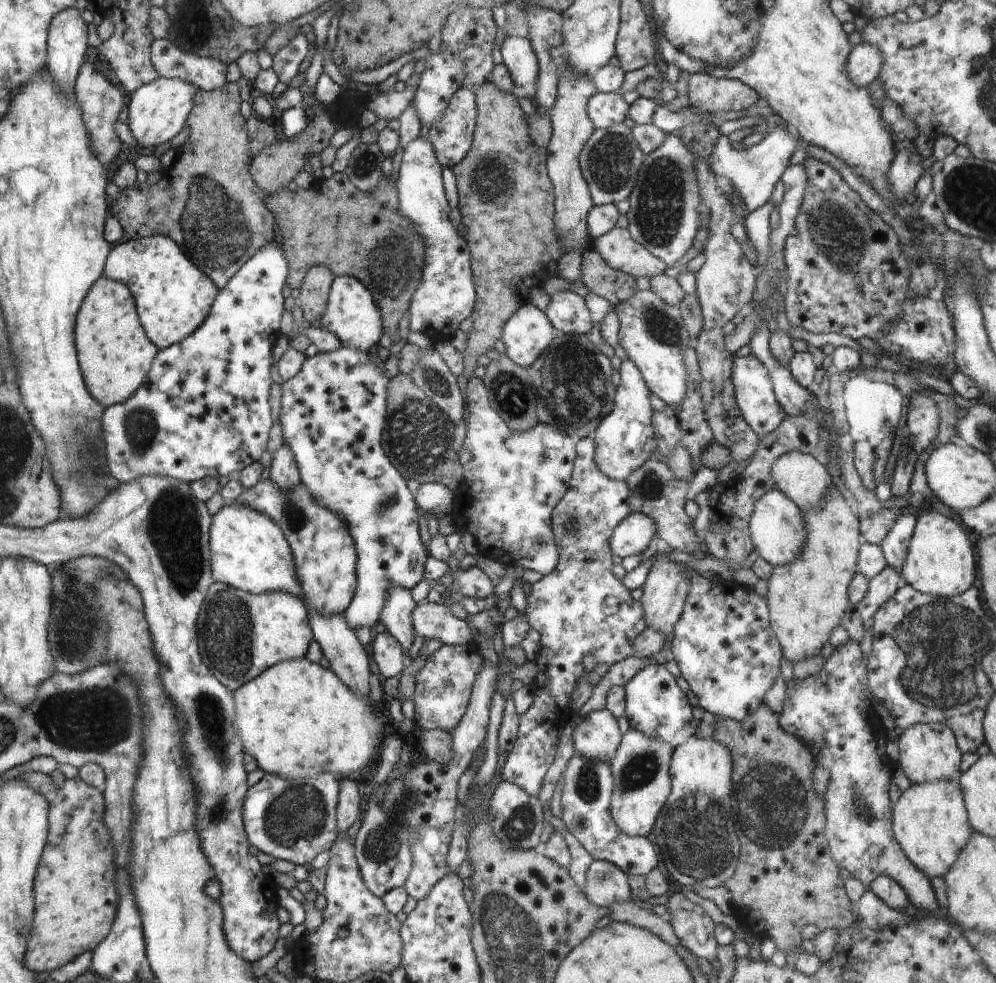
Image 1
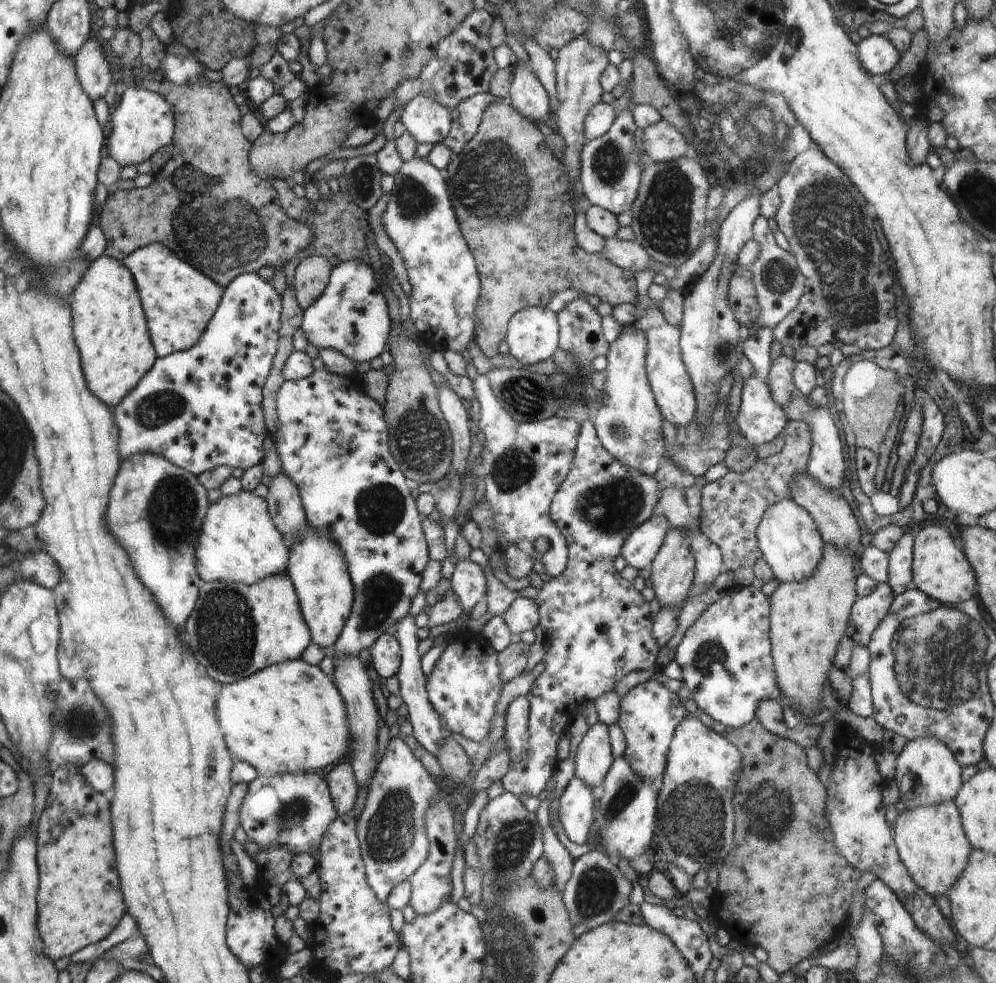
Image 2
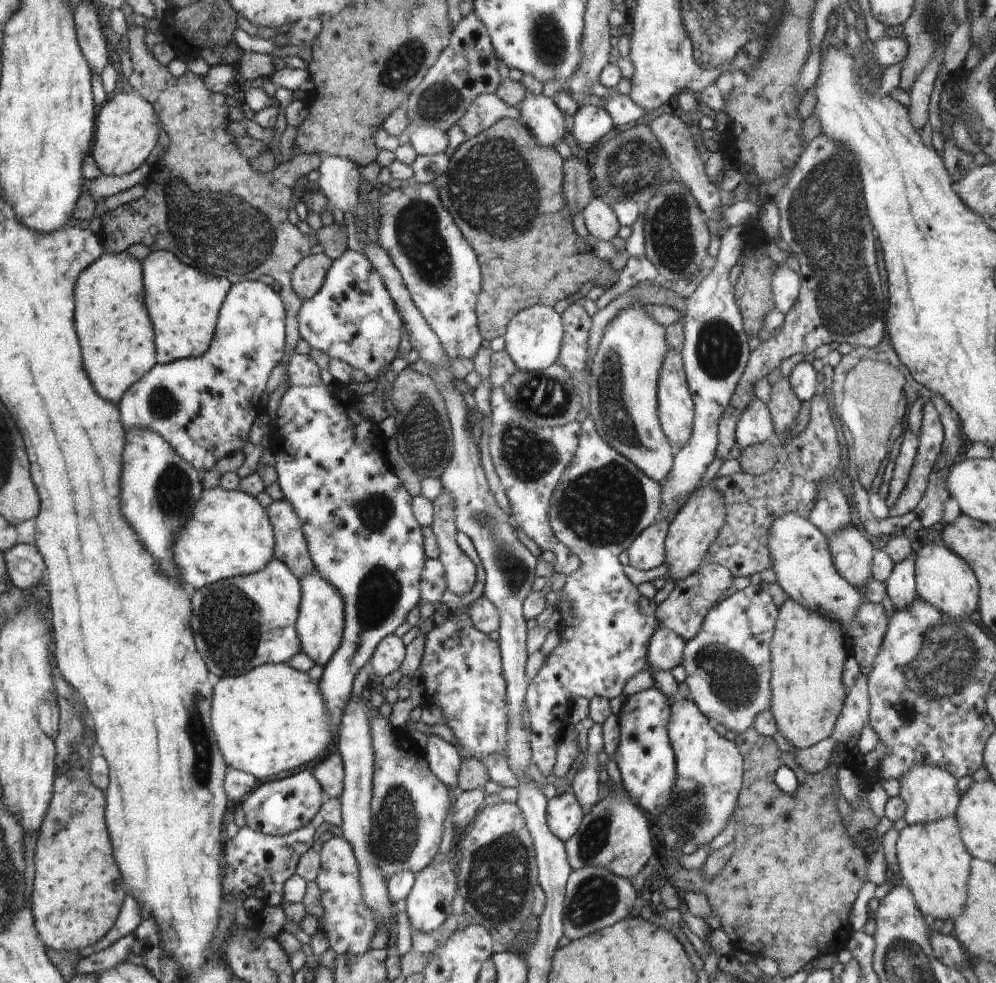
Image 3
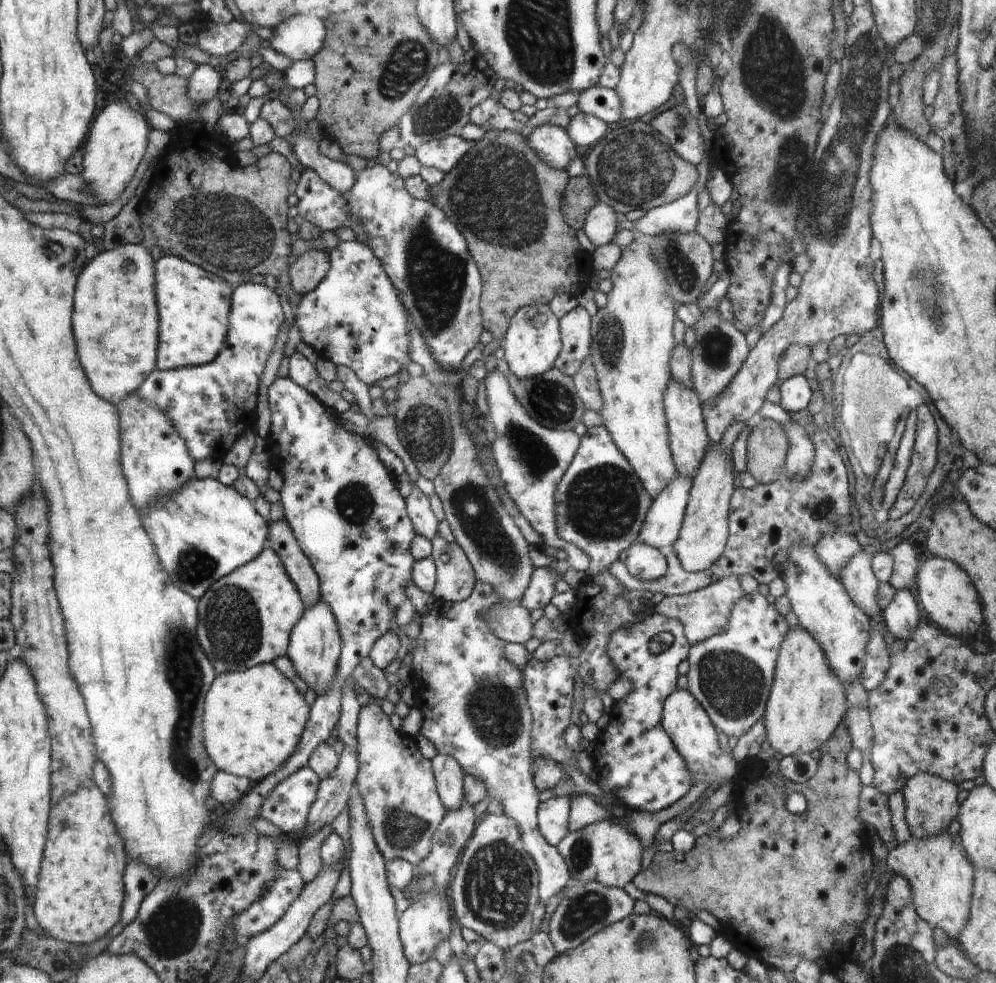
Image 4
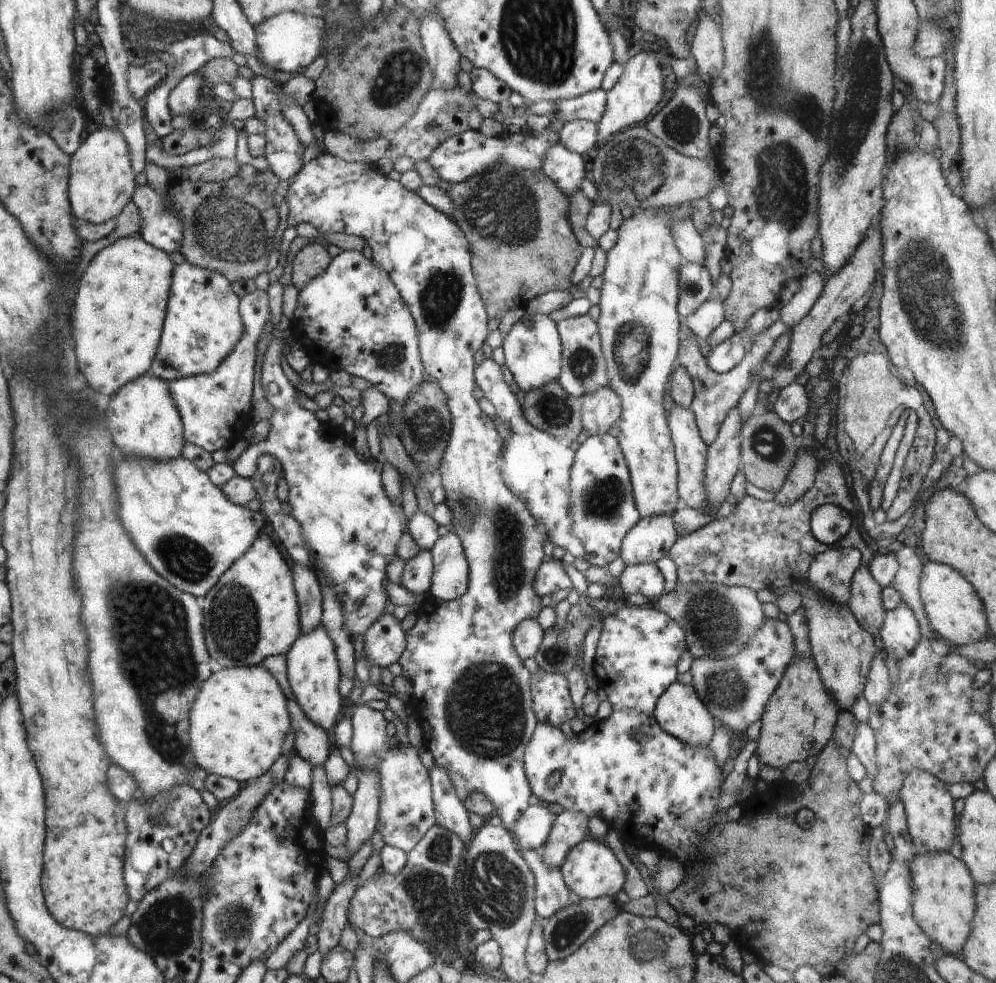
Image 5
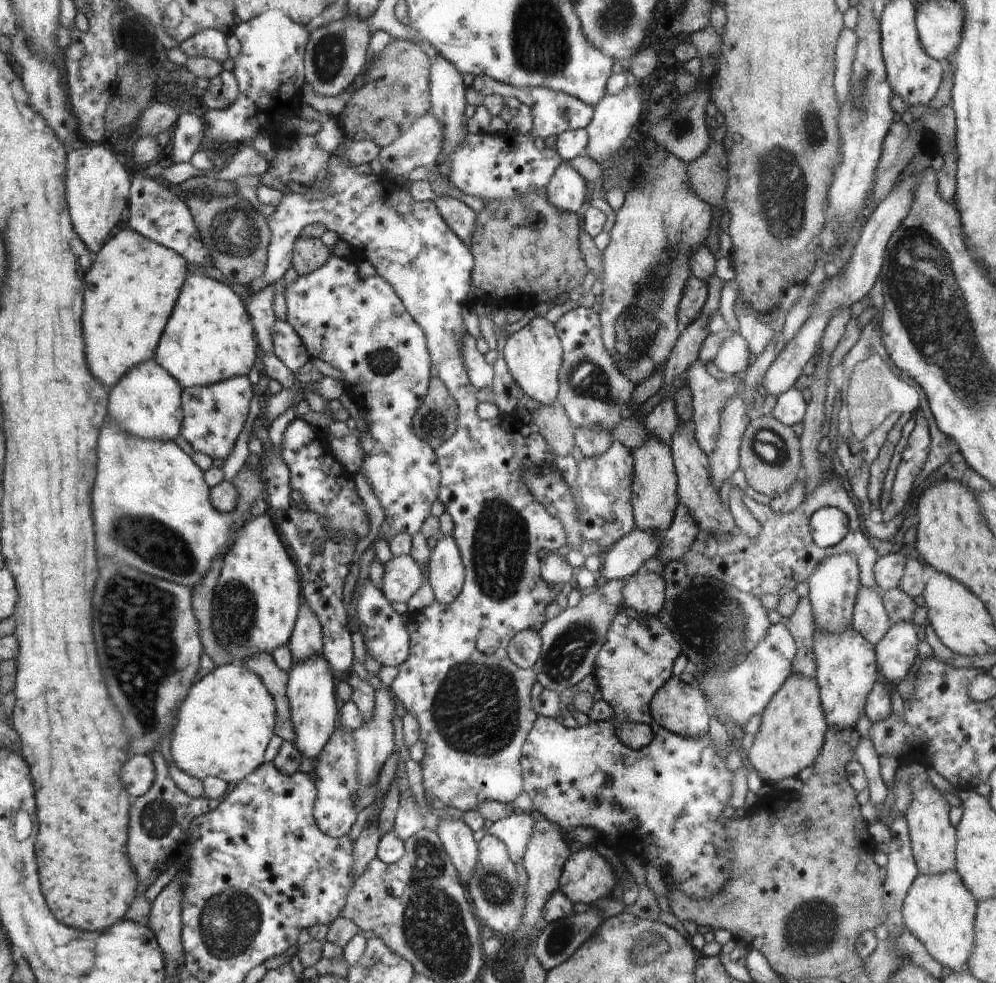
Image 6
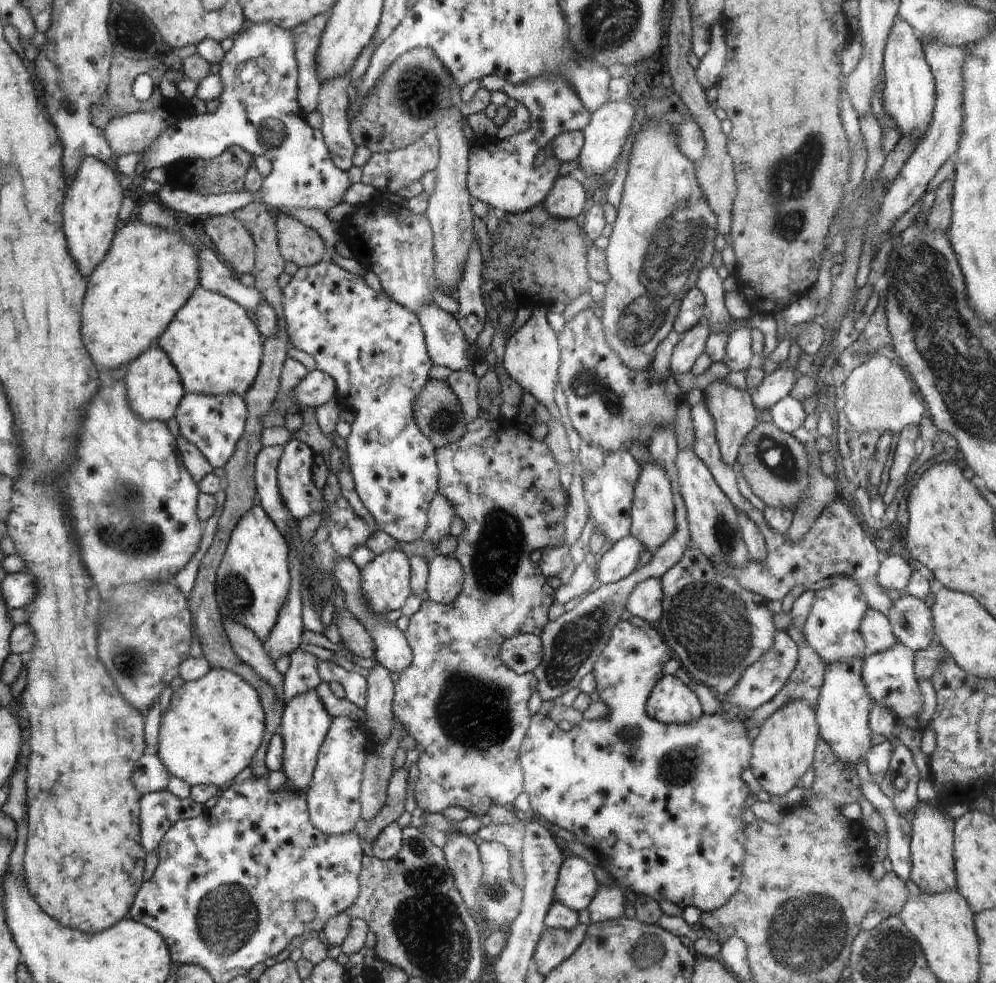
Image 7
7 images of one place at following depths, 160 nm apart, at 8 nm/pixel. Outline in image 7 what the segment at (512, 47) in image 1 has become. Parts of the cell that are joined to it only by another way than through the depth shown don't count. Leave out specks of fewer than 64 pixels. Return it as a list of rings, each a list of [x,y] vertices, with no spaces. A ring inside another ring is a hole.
[[[567,175],[557,177],[543,204],[560,221],[574,221],[582,214],[584,202],[584,188],[580,186],[580,182]]]

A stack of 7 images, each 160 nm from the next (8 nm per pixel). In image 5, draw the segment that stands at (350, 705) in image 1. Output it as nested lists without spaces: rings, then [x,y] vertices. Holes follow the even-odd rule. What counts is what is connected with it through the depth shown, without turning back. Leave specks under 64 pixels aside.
[[[260,666],[218,668],[212,678],[208,678],[208,686],[204,686],[204,694],[200,694],[200,702],[196,702],[196,714],[192,714],[192,750],[196,750],[196,758],[200,758],[200,767],[208,774],[219,775],[236,780],[240,784],[248,784],[258,780],[271,770],[281,756],[281,749],[285,737],[292,732],[292,718],[288,709],[288,699],[284,689],[279,686],[278,680],[270,671]]]

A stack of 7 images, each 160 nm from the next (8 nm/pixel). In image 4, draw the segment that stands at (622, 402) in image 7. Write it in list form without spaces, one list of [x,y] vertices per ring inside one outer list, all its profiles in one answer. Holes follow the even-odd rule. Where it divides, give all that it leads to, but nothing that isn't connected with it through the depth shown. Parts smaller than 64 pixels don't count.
[[[578,305],[560,319],[561,351],[555,367],[573,377],[591,356],[591,317]]]

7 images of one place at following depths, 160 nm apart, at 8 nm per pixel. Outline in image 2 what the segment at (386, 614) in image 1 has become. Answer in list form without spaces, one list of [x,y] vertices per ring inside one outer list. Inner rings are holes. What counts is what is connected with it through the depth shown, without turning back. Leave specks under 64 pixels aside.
[[[408,615],[403,618],[404,621],[400,622],[397,626],[398,631],[395,633],[395,637],[399,639],[400,646],[402,647],[402,659],[403,664],[400,672],[397,674],[400,683],[400,695],[404,703],[406,703],[408,710],[408,720],[413,728],[412,737],[415,738],[423,748],[432,752],[437,757],[440,754],[441,746],[445,743],[448,731],[441,725],[439,721],[439,714],[435,711],[432,706],[430,699],[428,698],[425,689],[425,677],[420,667],[420,654],[418,654],[419,640],[416,635],[417,627],[415,619]]]

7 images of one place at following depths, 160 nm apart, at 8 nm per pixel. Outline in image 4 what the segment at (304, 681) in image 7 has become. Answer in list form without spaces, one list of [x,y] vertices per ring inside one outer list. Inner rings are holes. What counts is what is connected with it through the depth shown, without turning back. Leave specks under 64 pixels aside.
[[[286,518],[278,522],[270,522],[269,525],[270,547],[282,559],[283,565],[294,580],[307,610],[308,607],[313,607],[321,601],[322,587],[318,572],[311,565],[311,559],[304,554],[304,550],[299,546]]]

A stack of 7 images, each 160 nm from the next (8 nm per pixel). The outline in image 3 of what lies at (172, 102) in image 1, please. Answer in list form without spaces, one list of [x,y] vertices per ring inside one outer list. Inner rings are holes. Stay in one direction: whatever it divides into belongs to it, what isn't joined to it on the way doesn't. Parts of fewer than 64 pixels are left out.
[[[118,92],[106,101],[98,118],[98,133],[92,156],[97,162],[101,174],[122,176],[136,170],[156,146],[158,140],[158,114],[155,107],[137,93]]]

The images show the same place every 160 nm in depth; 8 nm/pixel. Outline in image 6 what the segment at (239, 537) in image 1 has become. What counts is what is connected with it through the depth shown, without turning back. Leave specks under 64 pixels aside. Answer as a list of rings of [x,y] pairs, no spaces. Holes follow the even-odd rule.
[[[106,418],[104,422],[104,438],[100,438],[100,478],[96,476],[95,488],[92,492],[92,508],[94,508],[96,532],[100,534],[100,558],[114,558],[120,565],[132,567],[165,581],[180,583],[189,589],[202,584],[203,578],[212,570],[212,564],[226,554],[226,550],[234,544],[235,538],[238,537],[237,534],[240,533],[230,516],[220,514],[210,504],[210,489],[211,487],[207,485],[204,470],[194,462],[190,455],[184,453],[173,440],[140,438],[127,433],[118,423],[111,423],[111,420]]]

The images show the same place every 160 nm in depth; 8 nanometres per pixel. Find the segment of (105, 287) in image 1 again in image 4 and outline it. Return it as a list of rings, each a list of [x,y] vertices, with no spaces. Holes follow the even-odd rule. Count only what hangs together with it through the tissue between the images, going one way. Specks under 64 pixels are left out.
[[[124,243],[99,252],[79,274],[75,286],[80,362],[84,362],[96,394],[118,408],[156,369],[158,310],[154,263],[147,247]]]

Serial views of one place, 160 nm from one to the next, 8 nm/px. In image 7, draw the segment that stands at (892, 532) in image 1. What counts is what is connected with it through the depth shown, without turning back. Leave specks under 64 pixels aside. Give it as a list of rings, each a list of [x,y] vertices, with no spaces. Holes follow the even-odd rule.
[[[897,642],[890,650],[864,656],[861,668],[861,677],[873,704],[884,705],[893,712],[898,722],[905,721],[912,725],[916,725],[919,719],[923,700],[913,671],[914,653]]]

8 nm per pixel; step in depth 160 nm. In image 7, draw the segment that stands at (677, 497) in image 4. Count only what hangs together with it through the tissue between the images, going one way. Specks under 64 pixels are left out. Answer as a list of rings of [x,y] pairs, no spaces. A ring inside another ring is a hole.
[[[631,534],[620,541],[611,544],[607,550],[598,557],[596,570],[598,584],[608,584],[627,577],[638,567],[640,552],[646,550],[645,546]]]

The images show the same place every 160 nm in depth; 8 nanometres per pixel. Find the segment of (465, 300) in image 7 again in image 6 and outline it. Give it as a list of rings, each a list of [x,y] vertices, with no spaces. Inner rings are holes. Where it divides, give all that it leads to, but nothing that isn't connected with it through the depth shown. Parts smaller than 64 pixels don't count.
[[[435,196],[432,202],[435,202],[439,214],[452,228],[452,232],[462,242],[466,242],[471,250],[470,240],[472,240],[472,234],[476,230],[476,213],[464,202],[454,197]]]

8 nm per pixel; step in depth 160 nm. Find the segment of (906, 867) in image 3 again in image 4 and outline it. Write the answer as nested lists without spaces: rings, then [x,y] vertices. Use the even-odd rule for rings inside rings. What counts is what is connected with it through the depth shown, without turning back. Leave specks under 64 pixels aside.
[[[958,822],[951,824],[943,835],[934,835],[927,839],[910,836],[889,850],[886,860],[887,870],[902,875],[909,882],[915,911],[920,918],[923,918],[932,930],[940,928],[954,941],[969,919],[974,874],[973,864],[952,842],[961,827],[956,826]]]

